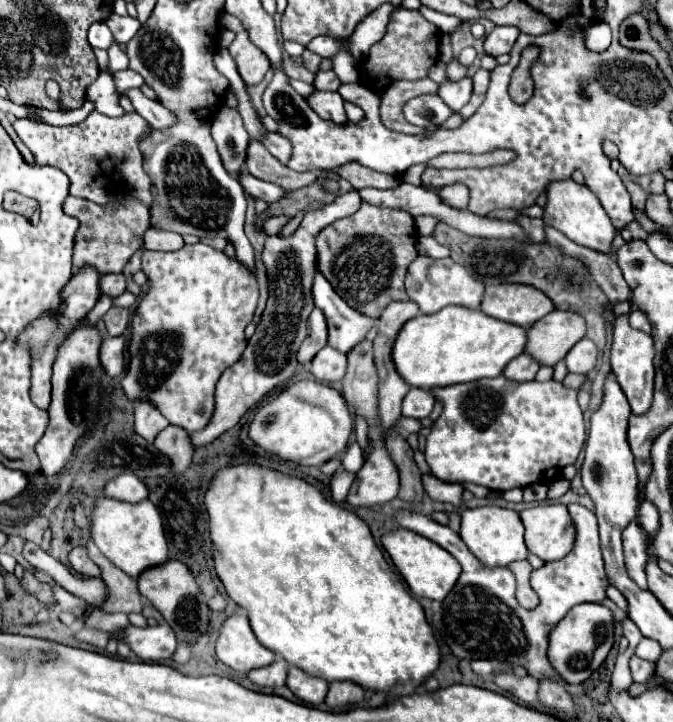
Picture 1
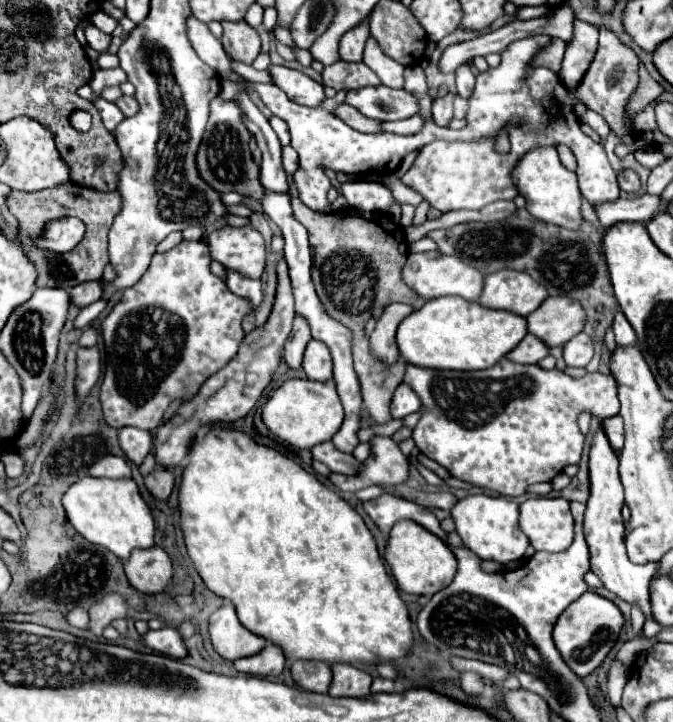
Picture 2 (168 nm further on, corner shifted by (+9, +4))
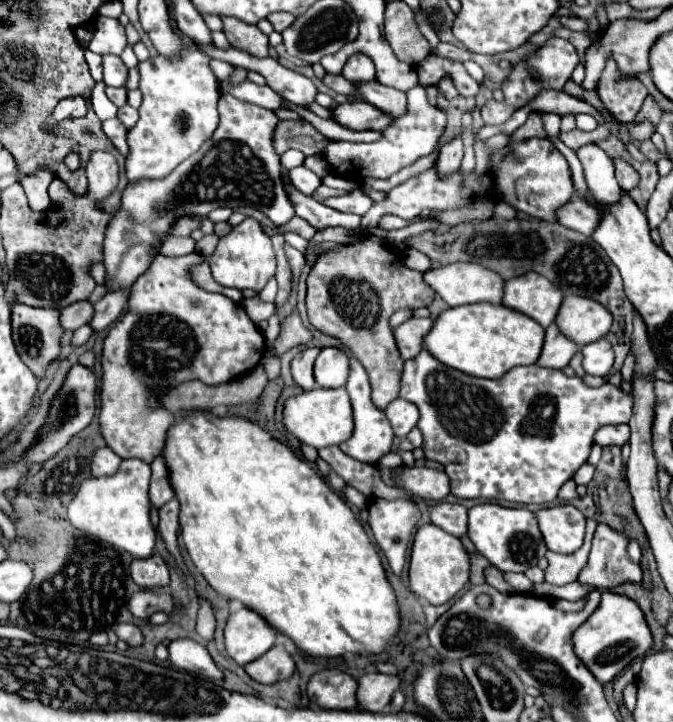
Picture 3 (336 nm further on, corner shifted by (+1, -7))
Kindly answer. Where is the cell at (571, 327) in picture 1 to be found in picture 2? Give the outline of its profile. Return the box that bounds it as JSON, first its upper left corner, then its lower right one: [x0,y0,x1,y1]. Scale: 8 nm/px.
[526,296,584,348]

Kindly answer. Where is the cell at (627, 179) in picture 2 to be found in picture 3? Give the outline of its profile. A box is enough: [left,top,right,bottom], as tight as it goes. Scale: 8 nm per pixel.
[614,157,638,191]

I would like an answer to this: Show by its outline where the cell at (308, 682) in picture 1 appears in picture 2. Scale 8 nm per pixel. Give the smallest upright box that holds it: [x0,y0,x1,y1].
[290,660,332,694]

